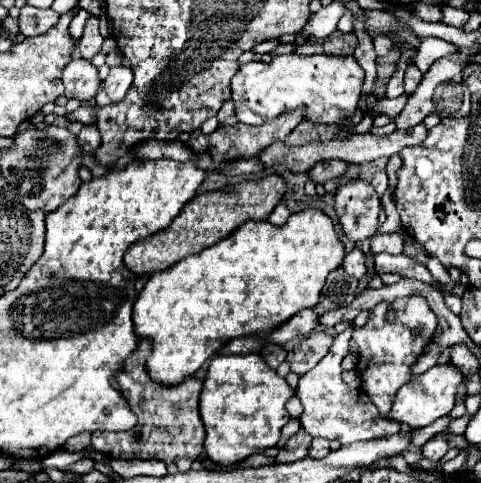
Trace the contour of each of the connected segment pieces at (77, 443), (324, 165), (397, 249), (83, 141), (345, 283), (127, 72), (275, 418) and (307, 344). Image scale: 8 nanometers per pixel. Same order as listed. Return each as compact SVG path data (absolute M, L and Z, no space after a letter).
M84 432L84 434L79 434L74 436L66 442L64 449L71 453L82 452L84 448L90 444L91 433Z
M330 160L330 162L318 162L312 170L310 170L310 178L314 182L326 182L332 178L338 178L346 172L346 162L342 160Z
M394 232L394 234L382 234L382 236L374 236L372 238L372 252L378 254L378 252L388 252L388 254L402 254L402 248L404 248L404 242L400 240L400 234Z
M94 124L84 126L84 128L80 130L80 134L78 134L78 142L80 142L80 148L82 148L84 152L94 154L94 152L100 148L100 144L102 144L98 128L96 128Z
M336 268L334 272L328 274L328 280L320 294L320 302L312 310L318 316L322 316L328 310L334 310L340 306L350 306L354 300L356 288L358 288L358 280L348 276L342 268Z
M114 66L114 68L110 68L110 74L104 80L106 92L108 92L108 96L110 96L112 102L120 102L126 96L130 84L132 84L132 70L126 68L126 66Z
M260 354L216 356L210 362L200 394L200 416L206 426L206 456L216 464L234 464L258 448L276 446L282 426L290 420L286 402L292 396L294 388Z
M314 332L310 338L302 340L294 350L290 350L286 360L290 362L292 372L302 376L326 356L330 346L332 346L332 336L328 332Z

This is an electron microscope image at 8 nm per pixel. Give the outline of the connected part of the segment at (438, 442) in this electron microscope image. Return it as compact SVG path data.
M442 436L432 438L432 440L428 440L428 442L422 446L424 456L426 456L426 458L430 458L430 460L440 460L440 458L448 452L448 449L448 442L446 442Z

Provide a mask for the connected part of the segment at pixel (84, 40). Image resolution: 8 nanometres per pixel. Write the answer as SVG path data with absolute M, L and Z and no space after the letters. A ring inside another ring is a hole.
M92 16L88 22L86 22L86 28L84 28L84 34L82 38L78 40L78 48L80 48L80 54L82 58L94 58L100 50L102 50L102 34L98 30L98 18Z

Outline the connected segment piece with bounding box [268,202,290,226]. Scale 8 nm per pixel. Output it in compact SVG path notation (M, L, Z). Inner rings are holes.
M280 202L280 204L274 208L274 212L270 214L268 222L272 222L272 224L280 226L280 224L284 224L284 222L286 222L286 218L288 218L288 216L290 216L290 212L288 212L286 204L284 204L284 202Z

